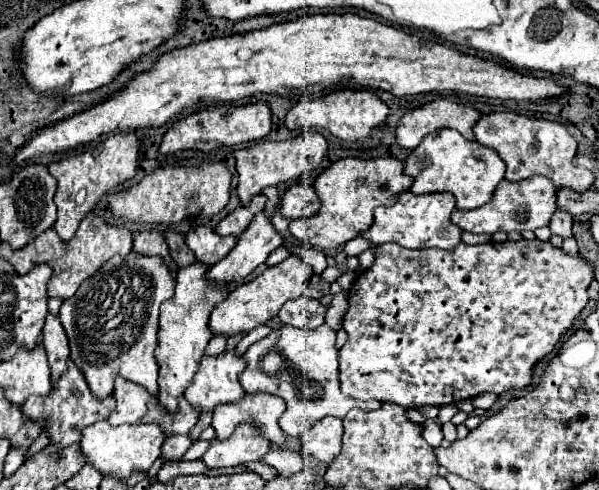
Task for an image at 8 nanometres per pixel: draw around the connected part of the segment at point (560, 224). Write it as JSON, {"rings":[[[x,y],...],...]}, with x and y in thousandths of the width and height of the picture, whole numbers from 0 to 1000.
{"rings":[[[928,427],[918,451],[918,471],[922,480],[935,480],[938,488],[952,488],[955,484],[955,443],[945,431]]]}

